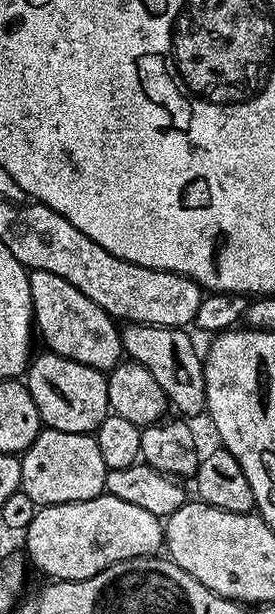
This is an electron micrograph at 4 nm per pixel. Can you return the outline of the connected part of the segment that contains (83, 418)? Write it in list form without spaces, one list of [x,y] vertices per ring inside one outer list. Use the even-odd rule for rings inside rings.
[[[54,353],[42,354],[34,356],[33,362],[25,372],[25,386],[37,405],[40,420],[47,427],[61,429],[65,433],[81,433],[85,435],[98,431],[101,421],[109,414],[111,405],[109,393],[107,392],[107,375],[89,365],[81,365],[77,361],[66,359]]]

